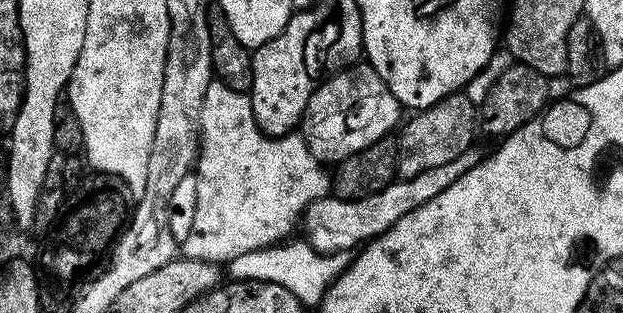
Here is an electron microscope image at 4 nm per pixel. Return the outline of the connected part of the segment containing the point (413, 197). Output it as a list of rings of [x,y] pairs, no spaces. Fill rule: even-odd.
[[[471,146],[463,154],[456,156],[456,160],[448,160],[448,164],[428,168],[411,178],[398,178],[389,182],[384,188],[380,188],[380,192],[372,192],[372,196],[364,196],[360,200],[344,200],[337,196],[315,199],[311,206],[306,207],[300,219],[304,236],[313,239],[314,245],[322,246],[322,250],[328,249],[329,244],[335,241],[342,246],[361,247],[370,239],[388,232],[388,228],[392,228],[392,224],[396,224],[400,216],[408,216],[408,212],[420,208],[420,204],[428,204],[432,196],[440,196],[440,192],[456,184],[456,180],[460,180],[464,172],[476,168],[476,164],[480,164],[484,157],[484,150],[480,146]]]

